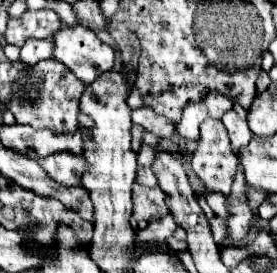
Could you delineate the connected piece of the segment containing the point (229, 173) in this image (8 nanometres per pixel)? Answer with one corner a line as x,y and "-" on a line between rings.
206,119
200,131
202,137
192,157
192,169
206,189
228,195
238,171
238,157
230,149
228,133
222,121
216,119

